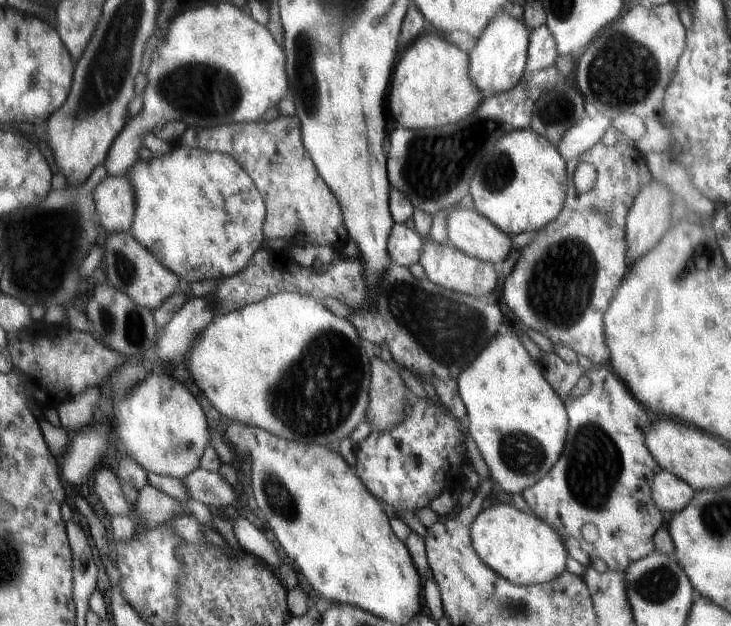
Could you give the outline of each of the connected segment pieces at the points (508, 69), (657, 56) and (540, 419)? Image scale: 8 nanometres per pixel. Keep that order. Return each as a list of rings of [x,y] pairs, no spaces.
[[[505,10],[482,34],[476,48],[469,55],[469,77],[476,83],[483,98],[505,93],[520,84],[528,64],[529,34],[523,20],[515,19]]]
[[[640,2],[640,6],[628,10],[616,24],[612,22],[602,30],[602,38],[580,56],[578,66],[574,64],[574,57],[565,54],[558,56],[556,67],[566,76],[574,68],[574,78],[584,100],[610,120],[620,113],[632,113],[642,120],[648,116],[659,119],[660,114],[656,112],[663,110],[664,92],[677,72],[683,50],[684,26],[680,24],[676,2],[660,6]]]
[[[498,333],[486,350],[474,355],[473,361],[461,371],[462,378],[457,378],[458,386],[462,386],[461,398],[466,398],[465,405],[470,406],[470,434],[496,485],[510,495],[521,494],[544,478],[560,458],[569,425],[566,409],[561,397],[542,376],[538,362],[532,360],[514,333]]]

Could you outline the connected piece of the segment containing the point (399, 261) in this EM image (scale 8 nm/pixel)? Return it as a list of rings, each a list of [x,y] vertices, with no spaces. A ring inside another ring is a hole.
[[[395,224],[390,229],[388,238],[389,262],[407,269],[421,260],[420,252],[425,240],[414,230],[406,228],[405,224]]]

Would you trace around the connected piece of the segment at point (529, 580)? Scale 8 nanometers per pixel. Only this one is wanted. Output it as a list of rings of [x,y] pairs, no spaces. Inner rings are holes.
[[[505,503],[482,509],[469,530],[473,549],[486,566],[515,585],[535,585],[553,581],[566,570],[568,551],[564,539],[549,523]]]

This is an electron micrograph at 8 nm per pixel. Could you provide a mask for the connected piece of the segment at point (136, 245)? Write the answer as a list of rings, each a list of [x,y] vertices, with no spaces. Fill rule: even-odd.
[[[133,231],[111,235],[106,243],[105,267],[110,280],[118,290],[126,292],[140,306],[150,307],[155,311],[165,304],[180,286],[180,275],[171,271],[159,258],[146,248]]]

